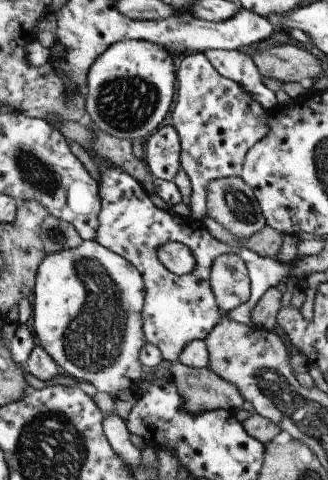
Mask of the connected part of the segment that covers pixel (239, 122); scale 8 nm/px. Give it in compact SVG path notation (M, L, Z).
M202 51L185 53L184 59L180 61L176 70L176 79L178 95L176 95L176 105L172 109L170 121L181 141L181 167L187 173L192 187L189 204L191 217L207 222L206 202L209 181L241 175L243 161L248 150L269 132L268 121L271 115L239 83L218 73Z

